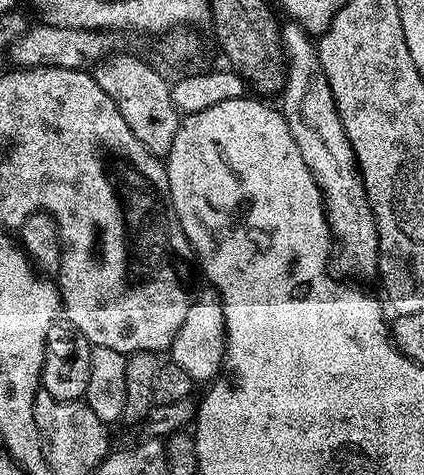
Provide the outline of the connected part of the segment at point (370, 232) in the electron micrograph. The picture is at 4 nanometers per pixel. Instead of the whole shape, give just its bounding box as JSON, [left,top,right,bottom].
[281,21,379,275]

